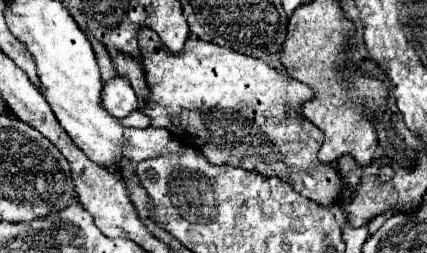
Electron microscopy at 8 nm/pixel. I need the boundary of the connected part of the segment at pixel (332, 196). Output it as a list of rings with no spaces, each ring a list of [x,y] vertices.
[[[141,29],[139,47],[143,55],[141,63],[145,67],[145,77],[151,87],[151,99],[143,111],[151,117],[153,127],[167,129],[181,145],[197,149],[213,165],[239,165],[247,171],[255,169],[263,175],[275,175],[281,181],[291,183],[291,187],[307,199],[327,207],[339,203],[343,193],[343,179],[331,163],[321,163],[317,159],[317,153],[323,145],[323,133],[301,113],[301,105],[315,97],[315,91],[309,85],[303,85],[297,79],[275,71],[261,59],[199,39],[189,39],[183,51],[173,55],[165,49],[155,31]]]

